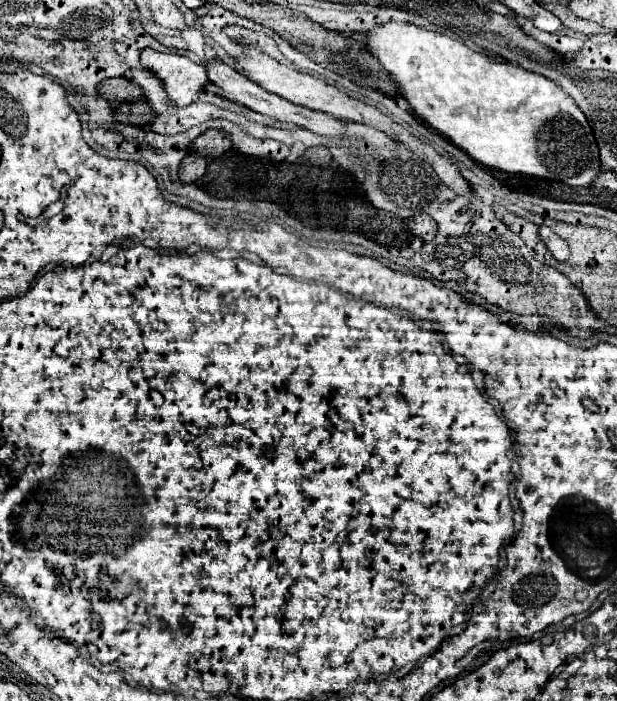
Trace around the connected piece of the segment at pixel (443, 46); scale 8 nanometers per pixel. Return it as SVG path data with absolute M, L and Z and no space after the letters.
M406 22L376 26L364 36L364 44L392 74L400 94L412 104L414 112L476 162L508 174L538 176L568 186L590 186L596 180L600 172L600 154L592 128L574 100L552 80L514 64L496 64L458 40Z

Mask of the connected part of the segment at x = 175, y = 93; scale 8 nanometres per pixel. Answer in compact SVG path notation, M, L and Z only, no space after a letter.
M144 48L140 56L142 66L154 70L166 86L168 98L176 106L188 106L198 98L198 94L208 84L208 76L202 64L194 64L186 56L158 52L154 48Z

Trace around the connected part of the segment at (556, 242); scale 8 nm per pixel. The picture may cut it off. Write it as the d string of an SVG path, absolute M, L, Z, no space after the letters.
M540 226L540 236L542 236L544 244L548 246L548 250L552 252L552 256L554 256L556 260L564 262L564 260L570 258L570 248L568 248L568 244L566 244L560 236L556 236L548 226Z

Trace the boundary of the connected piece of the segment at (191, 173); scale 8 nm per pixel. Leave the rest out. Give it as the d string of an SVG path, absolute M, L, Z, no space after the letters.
M190 152L182 160L178 176L180 176L182 182L196 182L204 172L206 172L206 158L200 156L198 152Z

